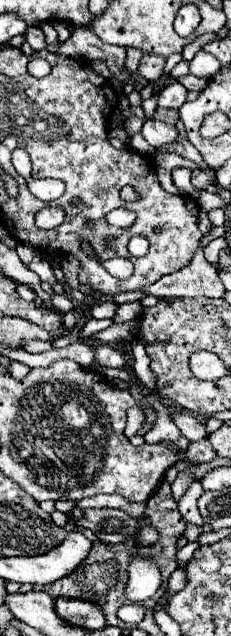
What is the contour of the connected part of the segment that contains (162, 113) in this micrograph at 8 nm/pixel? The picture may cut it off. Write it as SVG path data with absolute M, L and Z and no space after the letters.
M158 107L152 117L160 119L160 121L166 121L166 123L176 123L178 121L178 111L176 109L162 109L162 107Z

